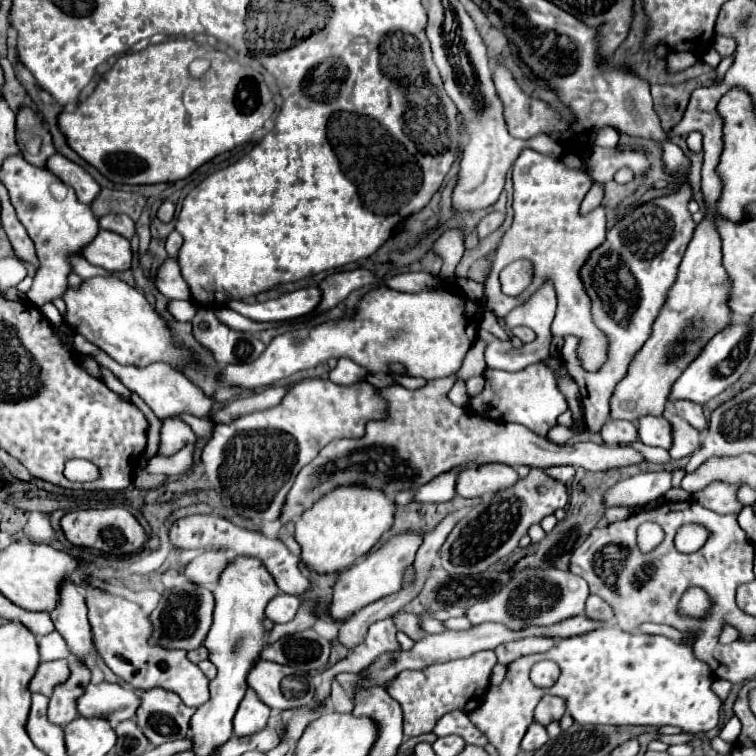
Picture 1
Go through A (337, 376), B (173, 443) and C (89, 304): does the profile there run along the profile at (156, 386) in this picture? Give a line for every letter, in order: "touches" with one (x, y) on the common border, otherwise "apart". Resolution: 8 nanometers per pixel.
A: apart
B: touches (171, 417)
C: touches (124, 364)

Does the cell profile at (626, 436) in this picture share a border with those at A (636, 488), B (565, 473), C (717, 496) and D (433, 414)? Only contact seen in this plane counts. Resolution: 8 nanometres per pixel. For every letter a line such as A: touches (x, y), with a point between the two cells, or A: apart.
A: apart
B: apart
C: apart
D: touches (613, 443)

